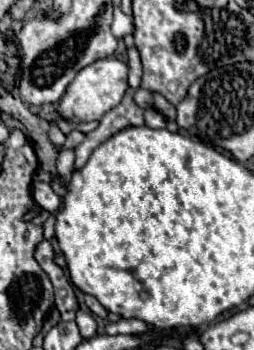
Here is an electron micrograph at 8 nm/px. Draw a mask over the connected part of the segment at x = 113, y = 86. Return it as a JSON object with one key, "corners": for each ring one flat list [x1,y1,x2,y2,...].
{"corners":[[103,58,97,60,93,64,89,64,87,68,83,68,75,80,67,86,65,96,59,102,59,112,65,120,73,120,73,122,91,122,91,120,101,120,105,112,109,112,111,108,115,108,121,98,125,96,129,84,127,84,127,76,129,76,129,66,123,60,117,58]]}

